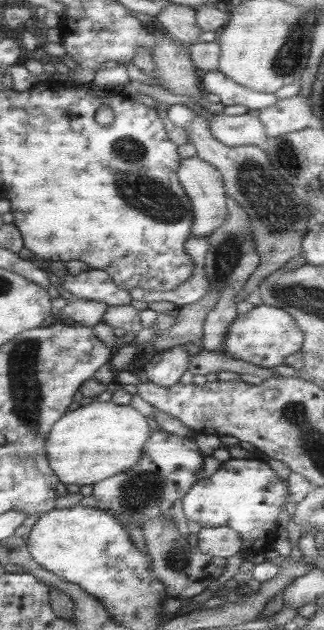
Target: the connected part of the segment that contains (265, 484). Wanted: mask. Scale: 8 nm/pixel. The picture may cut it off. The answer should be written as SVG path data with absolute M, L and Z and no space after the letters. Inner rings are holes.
M230 459L220 465L220 469L210 477L200 478L181 499L182 510L188 521L196 522L201 527L231 527L238 532L242 540L243 554L259 553L274 545L283 523L285 513L292 505L288 483L282 480L266 462L254 459Z

